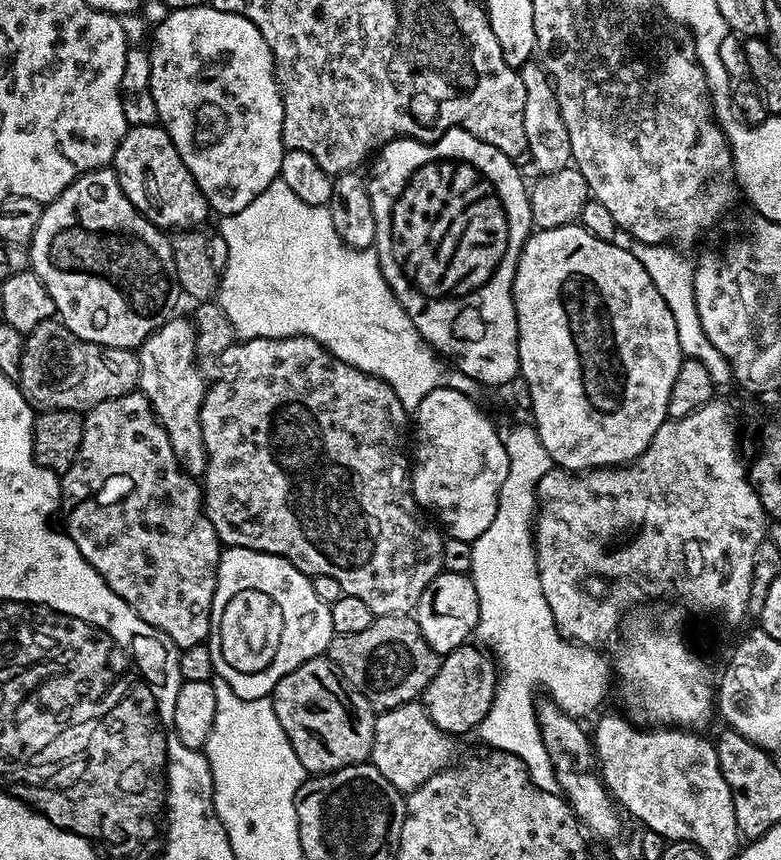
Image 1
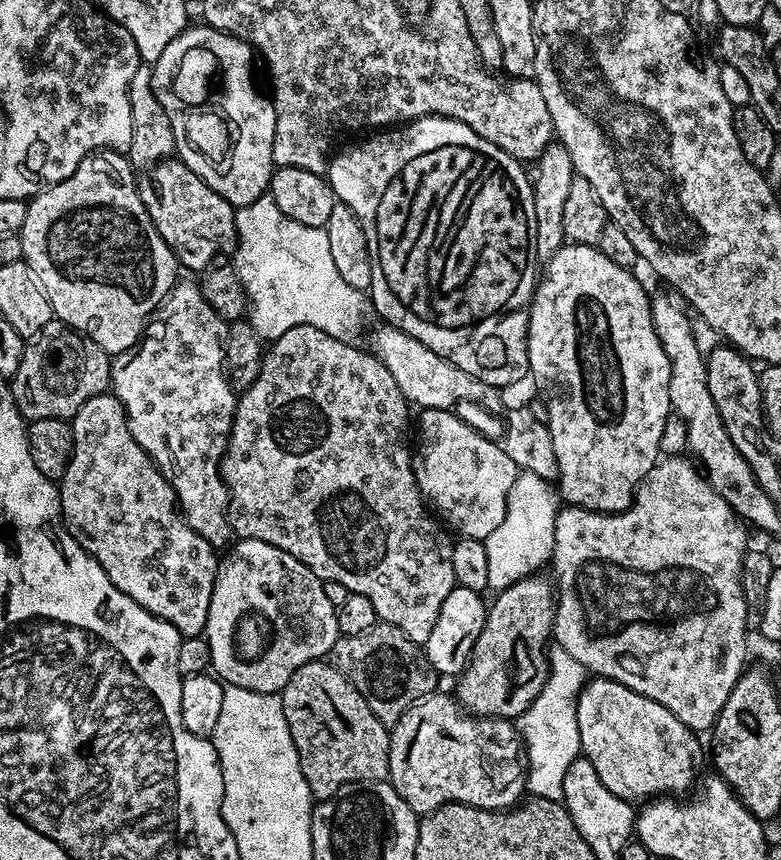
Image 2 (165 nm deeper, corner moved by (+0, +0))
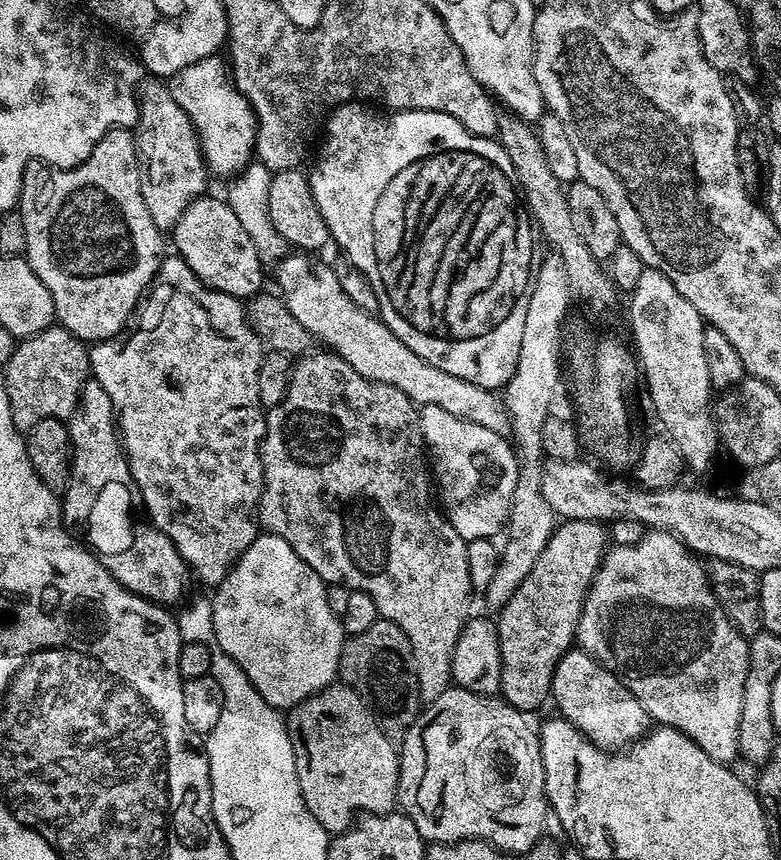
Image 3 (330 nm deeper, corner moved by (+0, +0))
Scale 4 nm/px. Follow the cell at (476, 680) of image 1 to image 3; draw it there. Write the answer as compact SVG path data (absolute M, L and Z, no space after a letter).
M594 520L557 523L542 554L538 554L538 562L534 562L534 570L522 578L522 586L499 609L500 620L495 621L495 626L500 633L500 687L503 699L518 711L532 714L544 699L549 699L554 670L573 647L586 594L609 547L610 536L603 523Z

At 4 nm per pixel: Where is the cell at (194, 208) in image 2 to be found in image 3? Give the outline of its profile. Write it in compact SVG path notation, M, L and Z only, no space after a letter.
M205 194L194 202L190 202L190 206L184 211L182 218L170 230L170 240L171 243L172 240L176 243L175 251L184 259L186 266L190 266L190 270L194 270L194 274L200 281L222 294L230 294L244 302L265 287L265 265L260 259L258 250L254 250L254 242L250 242L250 234L246 234L246 226L242 226L242 222L238 222L238 217L234 214L234 210L230 210L227 199L220 197L219 200L216 196Z

